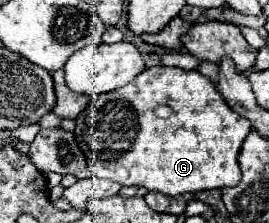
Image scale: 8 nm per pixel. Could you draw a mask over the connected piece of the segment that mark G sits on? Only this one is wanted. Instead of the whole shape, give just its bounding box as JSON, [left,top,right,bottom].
[74,65,250,197]

